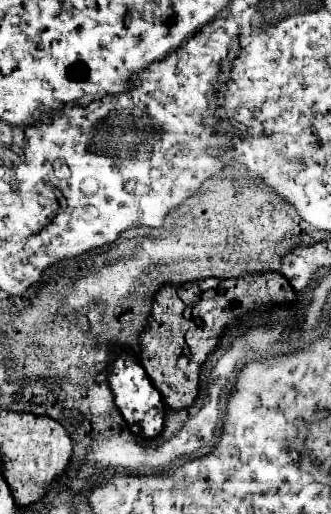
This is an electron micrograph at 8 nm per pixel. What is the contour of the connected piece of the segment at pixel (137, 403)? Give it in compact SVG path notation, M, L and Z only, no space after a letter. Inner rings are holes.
M127 352L119 354L119 358L109 366L109 384L115 396L115 404L121 410L123 418L127 420L135 436L143 434L147 438L155 438L163 432L163 426L165 426L163 398L159 390L153 386L153 382L147 378L147 372L143 370L143 366L139 366L131 354Z

